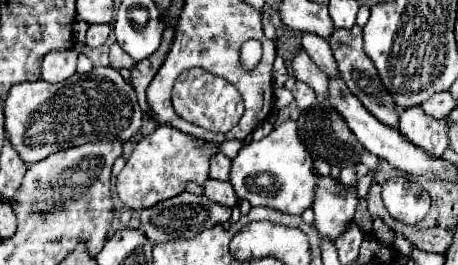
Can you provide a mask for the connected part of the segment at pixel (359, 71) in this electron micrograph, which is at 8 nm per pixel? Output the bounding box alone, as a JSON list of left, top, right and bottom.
[329,26,399,128]

